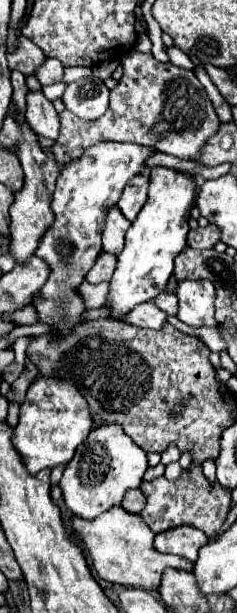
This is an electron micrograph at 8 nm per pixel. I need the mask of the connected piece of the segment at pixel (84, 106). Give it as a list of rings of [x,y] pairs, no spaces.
[[[98,77],[78,79],[68,85],[62,101],[68,111],[84,121],[94,121],[110,107],[110,89]]]

